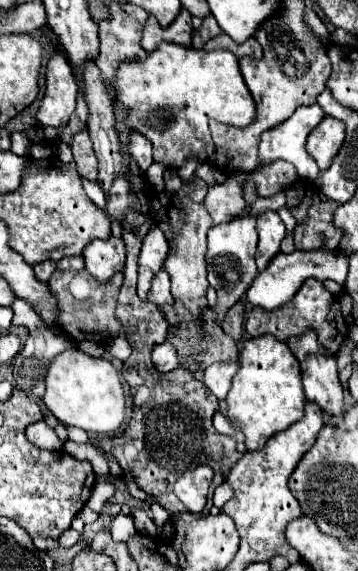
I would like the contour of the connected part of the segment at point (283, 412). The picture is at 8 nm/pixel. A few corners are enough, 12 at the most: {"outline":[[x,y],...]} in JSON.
{"outline":[[274,335],[248,339],[226,397],[258,451],[304,417],[298,359]]}

